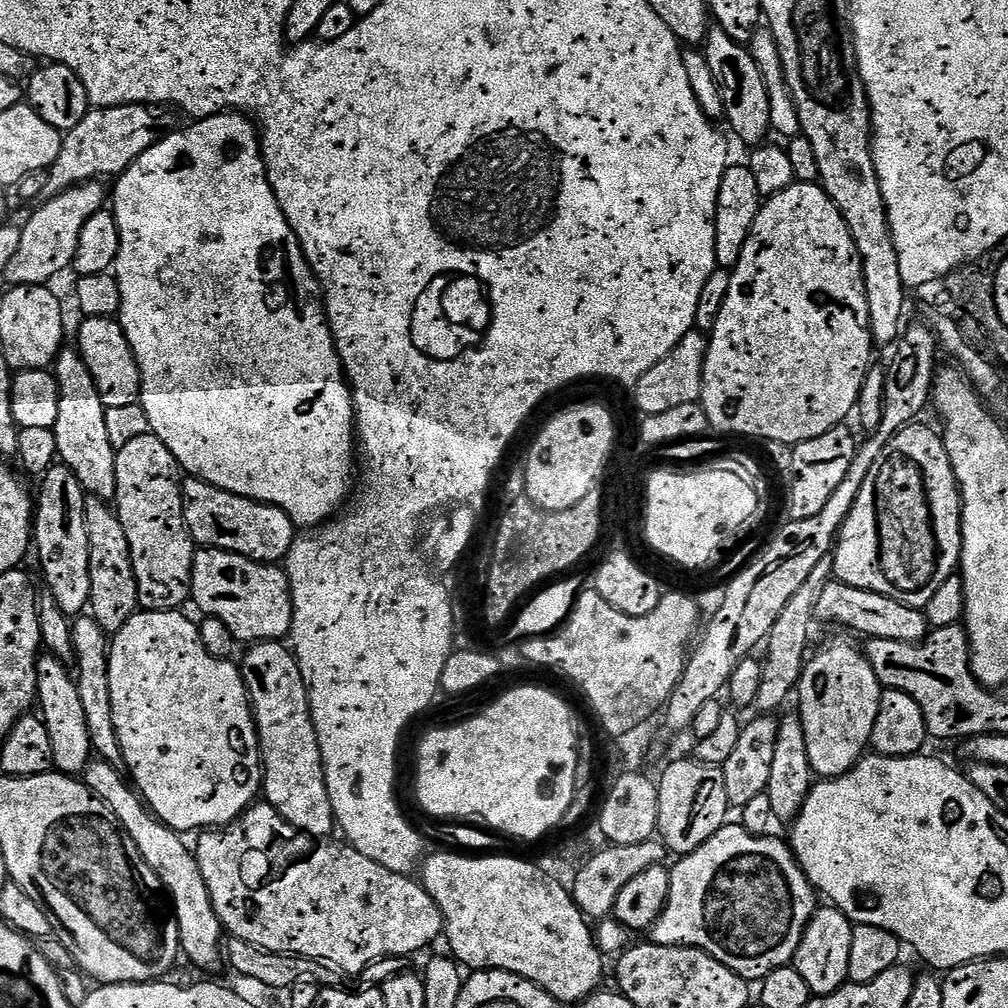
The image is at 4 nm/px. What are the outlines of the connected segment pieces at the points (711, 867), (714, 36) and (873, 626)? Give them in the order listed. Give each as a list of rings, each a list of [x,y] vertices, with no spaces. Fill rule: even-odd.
[[[725,823],[724,827],[719,828],[705,844],[698,846],[696,852],[691,852],[688,856],[681,856],[675,861],[676,869],[673,867],[670,872],[668,901],[664,907],[664,913],[660,915],[658,922],[650,930],[650,940],[653,944],[665,944],[666,946],[683,944],[686,948],[701,948],[706,954],[710,954],[718,962],[722,962],[722,966],[734,970],[734,974],[738,974],[743,980],[759,982],[774,970],[791,965],[795,961],[796,951],[802,942],[802,934],[818,907],[818,893],[806,878],[806,874],[800,869],[800,864],[791,847],[783,839],[775,836],[755,836],[744,829],[743,823],[732,823]]]
[[[718,26],[708,29],[702,51],[710,70],[714,70],[724,93],[724,120],[732,127],[732,132],[747,146],[759,146],[769,139],[772,132],[770,118],[770,94],[764,81],[762,70],[745,45],[734,42],[726,30]]]
[[[835,578],[822,586],[822,595],[818,598],[816,607],[816,620],[824,624],[832,624],[837,620],[842,627],[849,628],[844,630],[849,633],[861,632],[868,640],[886,638],[919,644],[930,631],[928,619],[921,609],[894,598],[886,598],[886,594],[874,594],[874,590],[858,590],[858,586],[846,586]]]

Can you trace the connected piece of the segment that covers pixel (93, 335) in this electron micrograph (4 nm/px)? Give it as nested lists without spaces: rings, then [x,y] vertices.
[[[84,318],[80,324],[78,351],[94,378],[94,386],[105,408],[130,406],[140,402],[140,367],[119,319]]]

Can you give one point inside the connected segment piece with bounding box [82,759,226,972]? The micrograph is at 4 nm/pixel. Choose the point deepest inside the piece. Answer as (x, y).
(201, 931)

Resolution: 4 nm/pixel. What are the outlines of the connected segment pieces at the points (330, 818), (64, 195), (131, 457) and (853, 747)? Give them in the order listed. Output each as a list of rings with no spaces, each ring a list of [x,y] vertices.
[[[274,640],[257,642],[243,653],[242,671],[244,684],[248,688],[248,699],[252,701],[252,714],[256,718],[256,733],[260,735],[260,758],[264,762],[262,796],[267,804],[274,806],[290,826],[313,838],[328,838],[338,825],[334,806],[326,786],[326,774],[322,766],[322,754],[318,746],[318,734],[310,714],[308,687],[302,678],[302,670],[296,661],[296,653],[287,643]]]
[[[89,182],[57,192],[51,198],[45,199],[40,209],[22,224],[22,243],[14,258],[10,258],[10,266],[6,273],[9,285],[42,284],[55,278],[59,272],[69,271],[72,260],[78,250],[78,234],[82,234],[82,226],[94,218],[94,214],[105,211],[106,192],[104,196],[103,183]]]
[[[157,436],[134,438],[116,453],[114,507],[130,542],[140,608],[146,612],[174,612],[189,603],[192,571],[198,545],[188,533],[184,517],[184,486],[180,463]]]
[[[844,636],[834,637],[816,657],[813,655],[805,663],[798,685],[798,715],[802,730],[806,730],[806,751],[810,753],[813,773],[820,778],[846,774],[866,755],[872,742],[874,718],[878,718],[878,702],[882,691],[880,679],[874,674],[867,655],[861,649],[860,652],[856,649],[854,641],[847,640],[852,638]]]

